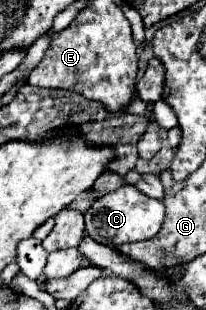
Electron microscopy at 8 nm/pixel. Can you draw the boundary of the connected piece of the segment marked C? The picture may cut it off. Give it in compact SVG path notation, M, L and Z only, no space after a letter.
M123 185L117 191L111 191L93 201L93 205L85 211L85 233L103 245L117 247L131 241L147 241L153 239L163 223L165 207L159 199L151 199L143 195L135 185Z

